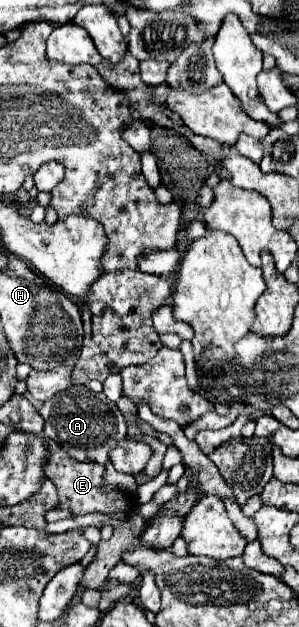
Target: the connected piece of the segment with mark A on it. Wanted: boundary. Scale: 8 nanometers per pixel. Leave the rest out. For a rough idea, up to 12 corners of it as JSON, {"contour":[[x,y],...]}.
{"contour":[[70,386],[46,400],[44,434],[106,466],[126,422],[102,392]]}

